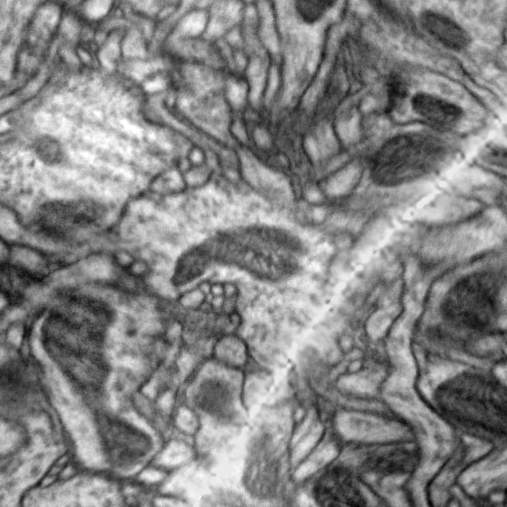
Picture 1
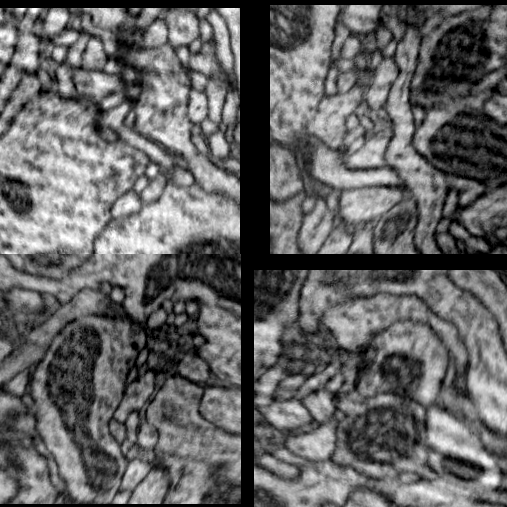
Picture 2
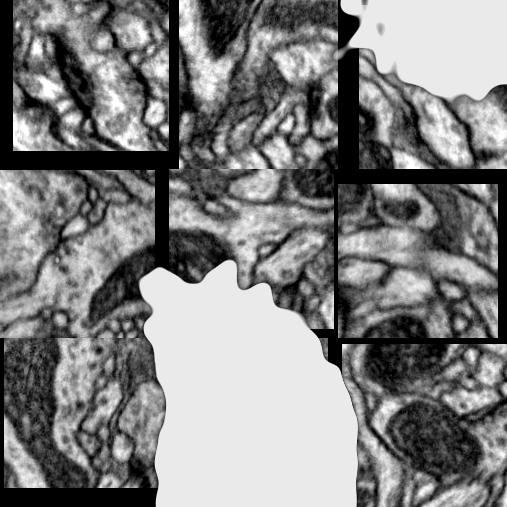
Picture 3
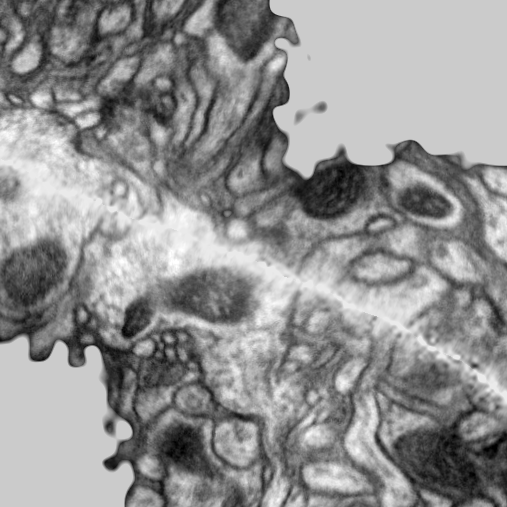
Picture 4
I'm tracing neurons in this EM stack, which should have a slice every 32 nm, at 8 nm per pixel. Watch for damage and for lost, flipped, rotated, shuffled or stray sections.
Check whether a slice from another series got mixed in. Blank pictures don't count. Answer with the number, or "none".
none

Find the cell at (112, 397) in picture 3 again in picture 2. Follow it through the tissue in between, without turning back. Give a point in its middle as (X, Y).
(135, 397)

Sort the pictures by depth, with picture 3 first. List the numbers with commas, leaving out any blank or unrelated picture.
3, 2, 1, 4

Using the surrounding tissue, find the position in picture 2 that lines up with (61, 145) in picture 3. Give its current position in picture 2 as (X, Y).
(96, 140)

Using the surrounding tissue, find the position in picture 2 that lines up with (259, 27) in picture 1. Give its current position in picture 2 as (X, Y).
(217, 46)

